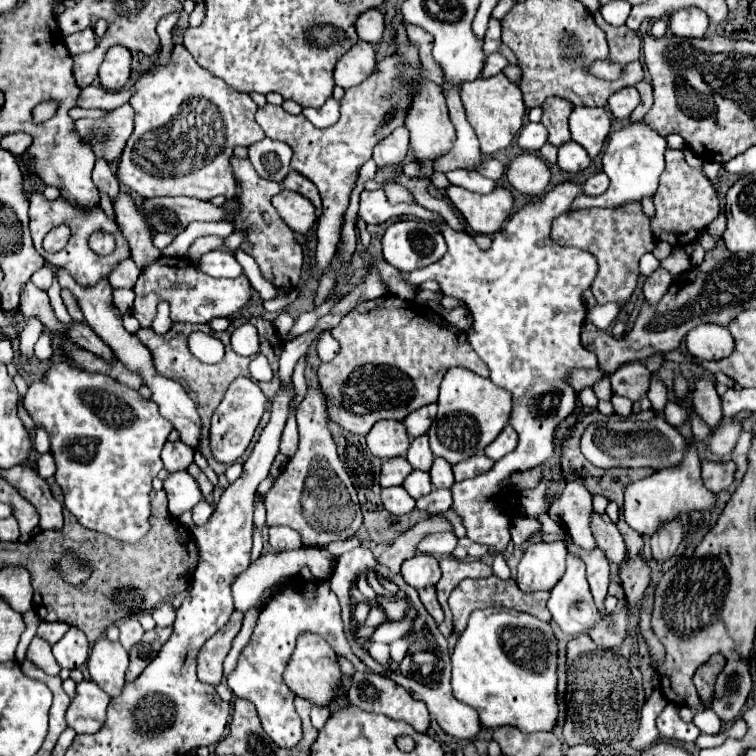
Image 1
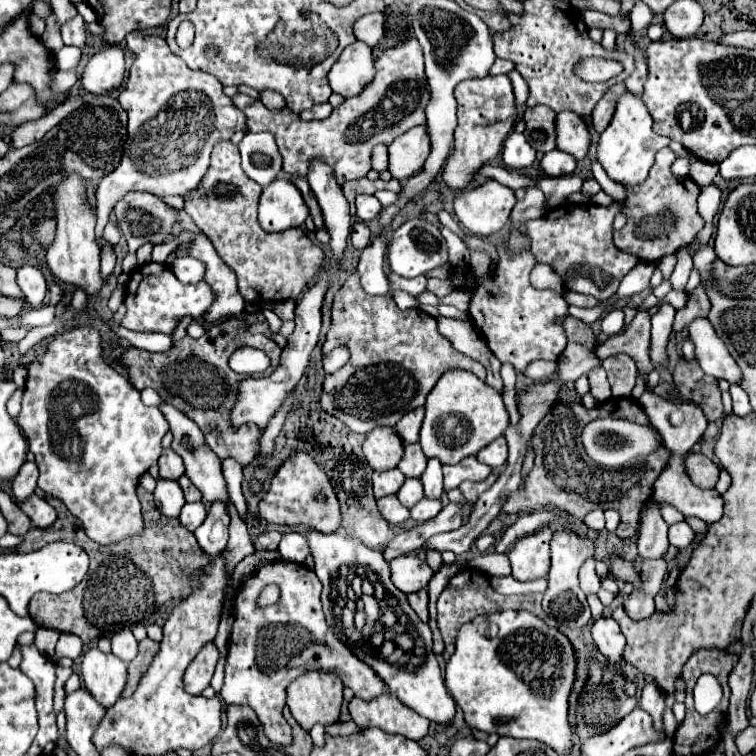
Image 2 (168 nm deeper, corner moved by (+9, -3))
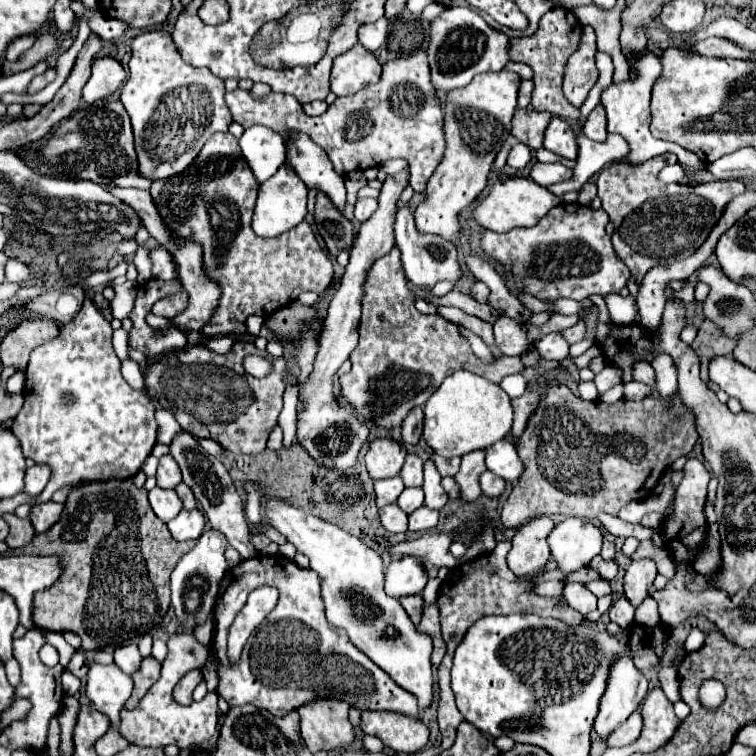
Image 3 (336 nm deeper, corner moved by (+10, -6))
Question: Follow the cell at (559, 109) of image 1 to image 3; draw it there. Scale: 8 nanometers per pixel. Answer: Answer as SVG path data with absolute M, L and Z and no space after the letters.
M518 108L514 112L514 120L512 120L512 136L526 144L528 148L536 150L542 146L542 138L544 138L544 130L550 122L552 114L550 112L536 112L532 108Z

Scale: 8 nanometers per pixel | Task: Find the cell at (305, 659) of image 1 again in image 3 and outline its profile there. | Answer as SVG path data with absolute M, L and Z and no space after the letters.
M318 700L298 708L300 734L306 746L316 752L344 752L354 742L354 728L348 720L346 702Z

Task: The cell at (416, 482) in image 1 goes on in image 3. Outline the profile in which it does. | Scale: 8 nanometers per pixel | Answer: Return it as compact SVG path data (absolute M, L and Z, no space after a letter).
M404 488L402 498L398 498L398 506L406 512L412 514L416 508L424 504L424 492L420 488Z

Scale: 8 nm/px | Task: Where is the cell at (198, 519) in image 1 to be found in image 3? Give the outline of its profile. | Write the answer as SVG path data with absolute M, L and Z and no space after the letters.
M182 510L174 520L168 522L170 534L182 542L182 540L198 540L200 534L204 532L206 518L200 510Z

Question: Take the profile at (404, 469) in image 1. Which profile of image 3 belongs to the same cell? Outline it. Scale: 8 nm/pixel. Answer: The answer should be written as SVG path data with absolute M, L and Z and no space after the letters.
M394 476L388 480L374 480L374 490L376 490L376 498L378 498L378 508L384 508L398 500L398 496L404 490L404 484L402 484L400 476Z

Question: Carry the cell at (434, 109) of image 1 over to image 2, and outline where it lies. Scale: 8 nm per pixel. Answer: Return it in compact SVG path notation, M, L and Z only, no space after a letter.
M419 125L389 145L389 171L393 179L407 179L421 171L431 149L427 127Z

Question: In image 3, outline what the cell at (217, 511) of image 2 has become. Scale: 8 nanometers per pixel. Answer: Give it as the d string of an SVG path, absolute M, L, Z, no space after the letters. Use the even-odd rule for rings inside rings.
M212 528L204 530L204 534L198 538L194 550L190 550L190 554L184 554L172 572L172 584L170 584L172 606L174 606L178 622L186 628L186 632L192 632L196 626L204 624L206 618L212 614L212 608L216 604L216 594L218 594L218 582L222 580L222 574L226 574L226 570L228 570L228 564L224 560L226 548L228 548L228 542L226 542L226 538L222 538L222 534L218 534L218 530L212 530ZM192 590L200 590L200 594L202 594L202 608L194 616L190 616L184 608L184 596Z

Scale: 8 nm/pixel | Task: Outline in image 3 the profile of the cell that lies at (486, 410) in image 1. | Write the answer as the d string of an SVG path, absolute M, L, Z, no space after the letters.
M468 370L448 376L424 404L424 440L446 458L462 456L470 450L484 450L502 440L510 428L512 404L508 394L498 384Z

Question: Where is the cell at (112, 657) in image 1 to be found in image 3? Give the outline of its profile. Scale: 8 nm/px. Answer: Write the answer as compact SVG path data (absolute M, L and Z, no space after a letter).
M116 664L90 666L86 696L90 698L92 706L98 712L110 718L112 726L120 724L120 710L124 708L130 694L132 694L132 678L122 674L122 670L118 670Z

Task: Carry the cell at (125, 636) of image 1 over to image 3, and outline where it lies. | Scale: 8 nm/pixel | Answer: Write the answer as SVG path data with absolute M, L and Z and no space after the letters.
M124 644L124 646L116 648L116 652L114 652L114 662L116 662L116 666L118 666L124 674L132 676L132 674L140 668L140 662L142 662L142 656L140 656L140 652L138 652L138 646L136 646L136 644Z

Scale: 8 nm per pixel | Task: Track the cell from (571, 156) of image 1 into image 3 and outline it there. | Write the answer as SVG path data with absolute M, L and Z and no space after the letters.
M536 162L534 168L532 168L532 172L530 172L530 176L540 186L552 186L556 182L570 180L572 178L572 170L566 168L560 162L554 162L554 164L540 164L540 162Z

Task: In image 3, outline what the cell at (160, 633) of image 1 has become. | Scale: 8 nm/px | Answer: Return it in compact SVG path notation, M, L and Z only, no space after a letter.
M148 656L148 658L142 660L140 670L132 676L132 680L134 680L134 692L132 692L130 700L126 702L128 710L134 710L138 706L138 702L142 700L142 696L150 690L150 686L160 678L160 668L162 668L162 664L158 660L154 660L152 656Z

